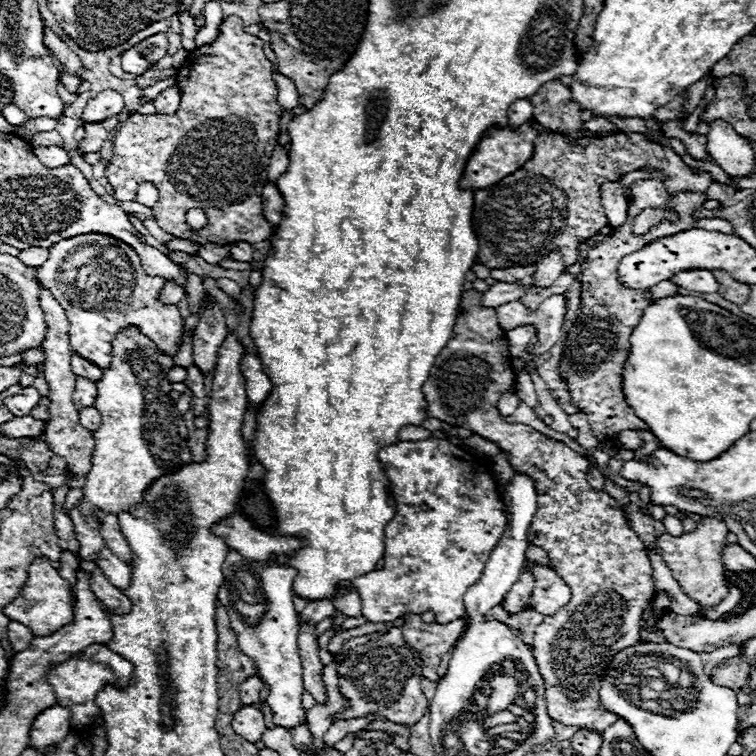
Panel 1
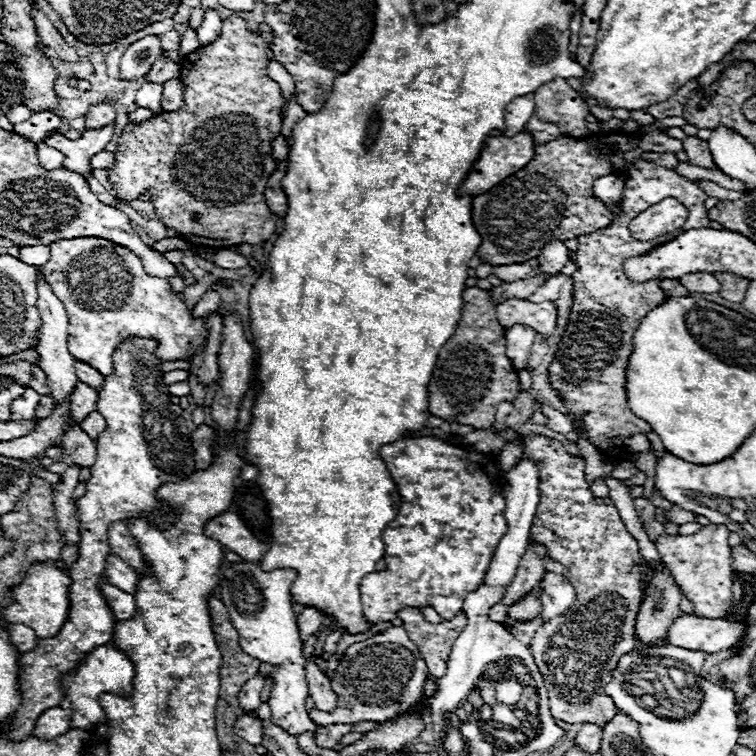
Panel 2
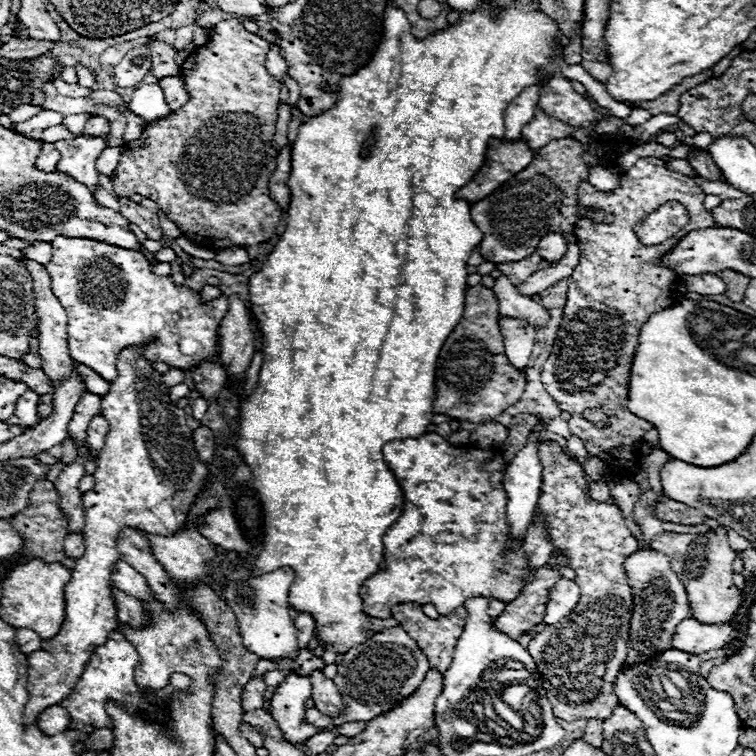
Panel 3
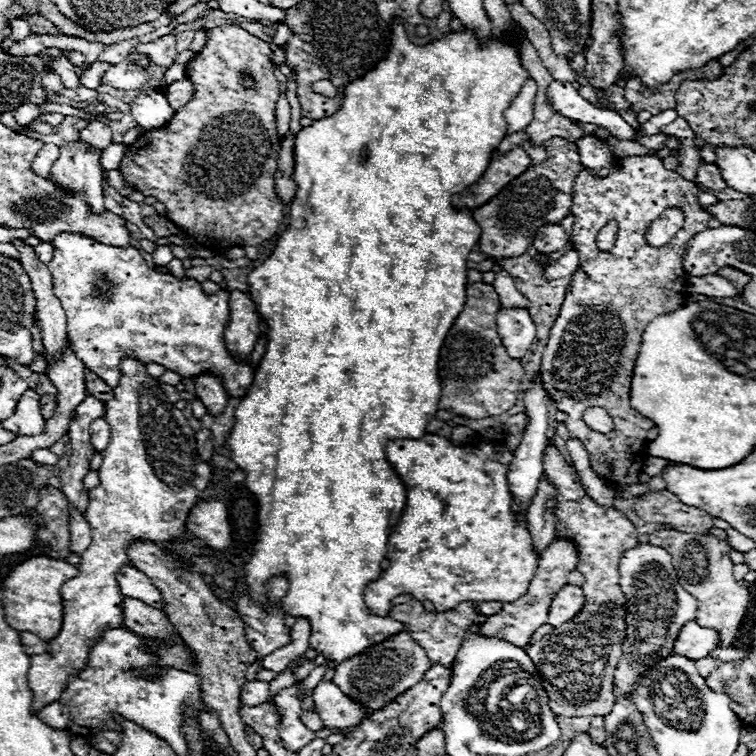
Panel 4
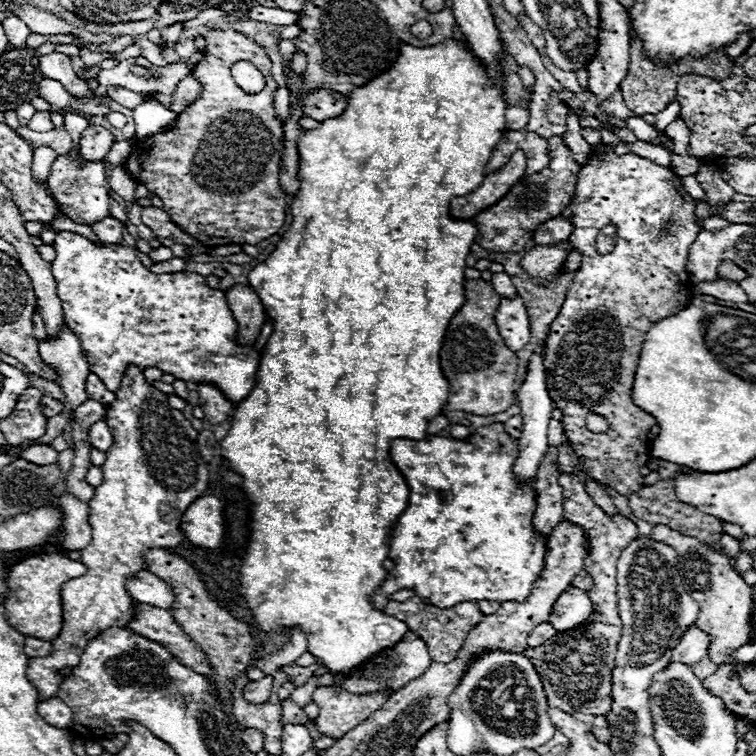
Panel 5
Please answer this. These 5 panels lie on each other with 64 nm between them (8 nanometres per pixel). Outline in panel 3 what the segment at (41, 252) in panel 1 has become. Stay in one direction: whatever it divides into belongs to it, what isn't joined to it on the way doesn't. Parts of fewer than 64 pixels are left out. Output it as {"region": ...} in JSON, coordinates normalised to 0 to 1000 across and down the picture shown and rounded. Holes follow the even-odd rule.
{"region":[[[48,320],[37,328],[32,328],[32,336],[42,344],[50,344],[53,349],[63,349],[69,341],[69,323],[66,320]]]}

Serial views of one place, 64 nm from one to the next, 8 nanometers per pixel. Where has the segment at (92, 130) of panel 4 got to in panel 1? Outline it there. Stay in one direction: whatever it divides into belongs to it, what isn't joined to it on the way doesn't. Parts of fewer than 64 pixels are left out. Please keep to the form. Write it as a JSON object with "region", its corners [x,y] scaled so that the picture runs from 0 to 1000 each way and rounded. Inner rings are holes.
{"region":[[[138,119],[122,130],[111,146],[111,161],[135,161],[151,151],[159,151],[164,140],[163,130],[151,119]]]}

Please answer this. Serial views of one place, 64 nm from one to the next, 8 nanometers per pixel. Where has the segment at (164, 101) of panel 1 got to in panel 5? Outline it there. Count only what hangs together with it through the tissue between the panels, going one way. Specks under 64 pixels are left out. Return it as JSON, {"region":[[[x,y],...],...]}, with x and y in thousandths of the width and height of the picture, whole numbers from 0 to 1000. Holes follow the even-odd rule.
{"region":[[[251,95],[246,103],[241,103],[241,106],[235,108],[235,116],[233,116],[233,122],[230,122],[228,146],[230,146],[233,151],[238,151],[246,140],[251,140],[251,138],[265,127],[265,122],[267,122],[267,111],[265,111],[262,106],[257,106],[257,101],[254,101],[254,95]]]}

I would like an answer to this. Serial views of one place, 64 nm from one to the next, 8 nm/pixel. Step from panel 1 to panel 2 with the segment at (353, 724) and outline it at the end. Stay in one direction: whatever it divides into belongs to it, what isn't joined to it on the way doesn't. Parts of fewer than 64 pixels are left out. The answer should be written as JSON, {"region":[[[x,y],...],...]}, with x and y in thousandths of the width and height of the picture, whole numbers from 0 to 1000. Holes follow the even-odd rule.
{"region":[[[437,958],[437,963],[421,963],[418,968],[415,968],[415,981],[418,981],[418,987],[423,987],[423,989],[437,989],[437,987],[442,987],[455,971],[460,971],[463,968],[463,960],[460,958]]]}

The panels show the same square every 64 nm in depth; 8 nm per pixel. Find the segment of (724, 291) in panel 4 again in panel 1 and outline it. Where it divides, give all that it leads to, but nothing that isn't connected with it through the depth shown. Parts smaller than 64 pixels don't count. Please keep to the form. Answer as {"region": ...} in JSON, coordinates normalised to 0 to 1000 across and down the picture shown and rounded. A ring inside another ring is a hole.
{"region":[[[907,357],[907,360],[889,365],[886,370],[892,376],[897,376],[899,381],[907,381],[907,384],[915,384],[915,386],[931,386],[931,389],[947,386],[952,381],[939,357]]]}

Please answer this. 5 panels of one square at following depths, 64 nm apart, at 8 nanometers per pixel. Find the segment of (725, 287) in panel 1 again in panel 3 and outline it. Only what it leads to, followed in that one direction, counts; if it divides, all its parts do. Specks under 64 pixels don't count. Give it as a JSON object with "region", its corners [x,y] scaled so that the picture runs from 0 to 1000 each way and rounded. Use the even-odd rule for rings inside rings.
{"region":[[[955,357],[955,360],[950,360],[950,365],[955,365],[955,370],[960,370],[960,378],[963,378],[960,392],[971,399],[979,399],[984,394],[984,384],[987,384],[992,368],[979,360],[971,360],[971,357]]]}

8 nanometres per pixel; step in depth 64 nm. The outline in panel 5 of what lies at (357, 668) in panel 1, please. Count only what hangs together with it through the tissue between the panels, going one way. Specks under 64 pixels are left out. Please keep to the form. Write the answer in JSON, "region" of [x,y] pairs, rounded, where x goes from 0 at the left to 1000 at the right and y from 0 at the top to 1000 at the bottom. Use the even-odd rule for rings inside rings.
{"region":[[[537,836],[532,852],[521,854],[516,862],[505,862],[500,865],[492,876],[487,876],[476,889],[471,889],[466,897],[452,899],[452,910],[458,910],[460,915],[468,918],[487,918],[487,915],[497,915],[497,913],[508,913],[513,907],[519,907],[521,913],[532,910],[537,902],[558,894],[558,889],[563,889],[563,884],[571,878],[566,854],[558,852],[558,847],[548,839],[548,836]],[[378,923],[373,929],[373,960],[378,958],[405,958],[405,955],[415,955],[410,952],[399,937],[394,937],[392,929],[386,929],[384,923]]]}

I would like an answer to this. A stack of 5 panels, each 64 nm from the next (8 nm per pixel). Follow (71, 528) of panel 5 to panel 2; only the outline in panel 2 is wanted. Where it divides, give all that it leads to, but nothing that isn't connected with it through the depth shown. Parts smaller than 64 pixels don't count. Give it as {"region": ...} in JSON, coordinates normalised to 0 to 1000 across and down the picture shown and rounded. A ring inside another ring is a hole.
{"region":[[[87,720],[87,722],[82,725],[82,741],[87,743],[87,751],[90,751],[93,746],[98,746],[98,743],[103,741],[103,735],[106,735],[106,725],[103,725],[103,720],[98,720],[98,722]]]}

